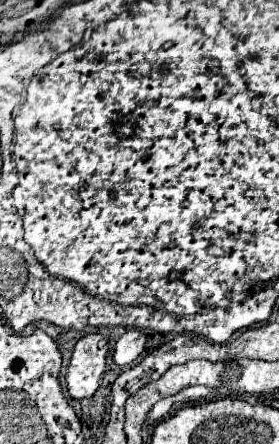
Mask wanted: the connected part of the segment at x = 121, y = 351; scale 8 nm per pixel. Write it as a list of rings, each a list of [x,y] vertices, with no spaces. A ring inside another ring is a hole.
[[[127,331],[119,337],[119,341],[115,343],[115,353],[113,353],[113,361],[117,365],[127,365],[133,363],[145,349],[145,333],[143,331]]]

